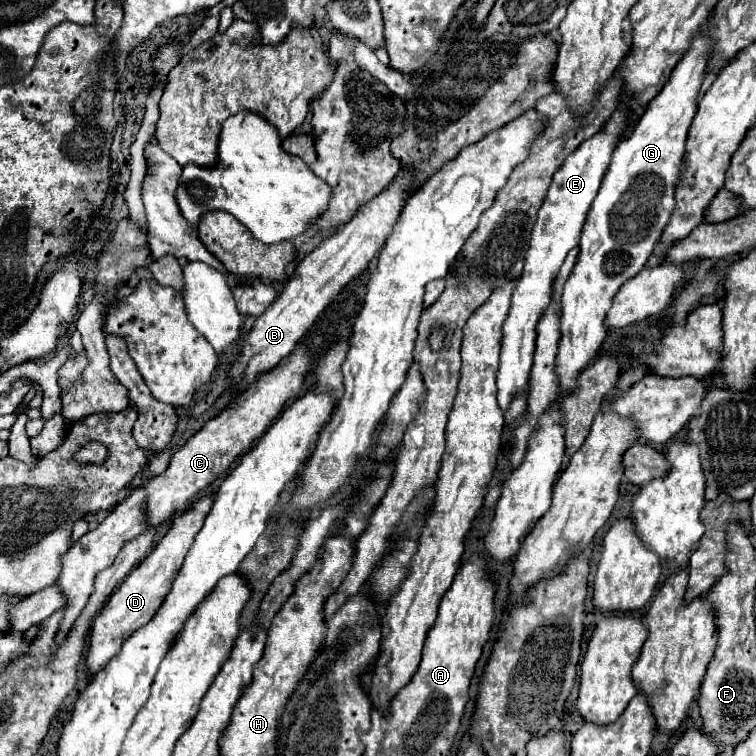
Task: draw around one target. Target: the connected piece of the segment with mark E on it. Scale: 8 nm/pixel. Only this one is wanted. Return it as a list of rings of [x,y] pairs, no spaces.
[[[620,101],[616,111],[610,115],[604,131],[596,133],[594,137],[580,143],[578,151],[572,153],[564,165],[554,173],[550,191],[538,211],[538,221],[532,229],[530,249],[526,253],[526,263],[522,277],[518,279],[512,305],[508,311],[508,319],[502,325],[502,353],[500,353],[500,369],[498,369],[498,405],[502,411],[508,409],[510,401],[526,387],[530,369],[532,369],[532,355],[536,349],[536,325],[542,313],[548,309],[552,301],[552,283],[568,255],[570,249],[578,247],[582,225],[586,221],[586,213],[600,189],[602,177],[608,171],[612,153],[622,139],[622,131],[628,121],[628,105]]]

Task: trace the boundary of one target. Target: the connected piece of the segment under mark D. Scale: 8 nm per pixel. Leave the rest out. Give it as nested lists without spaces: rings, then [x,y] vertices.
[[[200,497],[198,501],[194,501],[190,505],[190,509],[186,509],[180,515],[174,515],[170,529],[156,543],[154,551],[134,571],[130,571],[130,575],[124,579],[124,583],[110,595],[108,603],[98,613],[98,617],[92,621],[92,627],[88,631],[88,639],[90,639],[90,647],[86,653],[88,675],[96,675],[98,671],[102,671],[106,667],[106,663],[120,651],[122,643],[126,639],[130,639],[140,627],[144,627],[156,615],[156,611],[164,603],[166,595],[170,593],[172,583],[184,563],[184,557],[186,557],[188,549],[192,547],[196,533],[202,529],[204,519],[212,509],[212,503],[214,503],[212,497]]]

